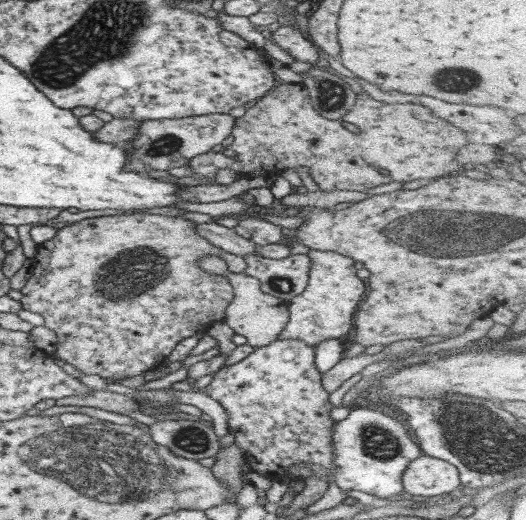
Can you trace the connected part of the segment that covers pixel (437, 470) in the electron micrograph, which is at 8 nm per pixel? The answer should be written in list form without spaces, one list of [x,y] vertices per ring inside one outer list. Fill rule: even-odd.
[[[420,454],[401,474],[403,491],[412,496],[446,496],[460,487],[457,469],[444,460]]]

